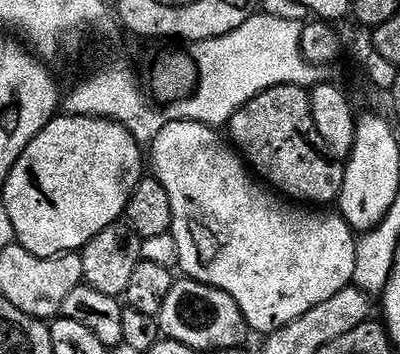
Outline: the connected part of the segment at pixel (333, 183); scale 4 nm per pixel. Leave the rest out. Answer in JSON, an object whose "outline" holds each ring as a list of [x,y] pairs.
{"outline":[[[279,85],[276,88],[265,90],[264,93],[253,98],[233,114],[229,130],[231,130],[230,143],[249,165],[252,173],[260,181],[270,185],[276,193],[307,206],[317,206],[313,204],[334,205],[338,201],[339,192],[343,188],[344,165],[331,153],[318,132],[317,126],[314,125],[311,93],[308,89],[293,85]]]}

